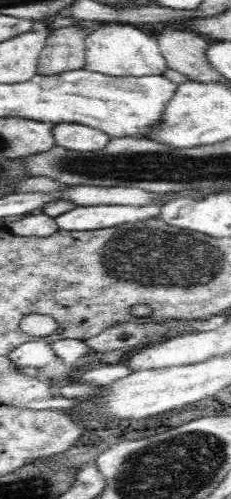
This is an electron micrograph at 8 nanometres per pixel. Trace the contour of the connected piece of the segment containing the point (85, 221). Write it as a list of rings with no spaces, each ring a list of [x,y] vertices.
[[[95,205],[76,206],[76,209],[67,211],[55,217],[59,229],[66,231],[92,231],[114,227],[123,223],[144,221],[159,215],[161,209],[154,205]]]

